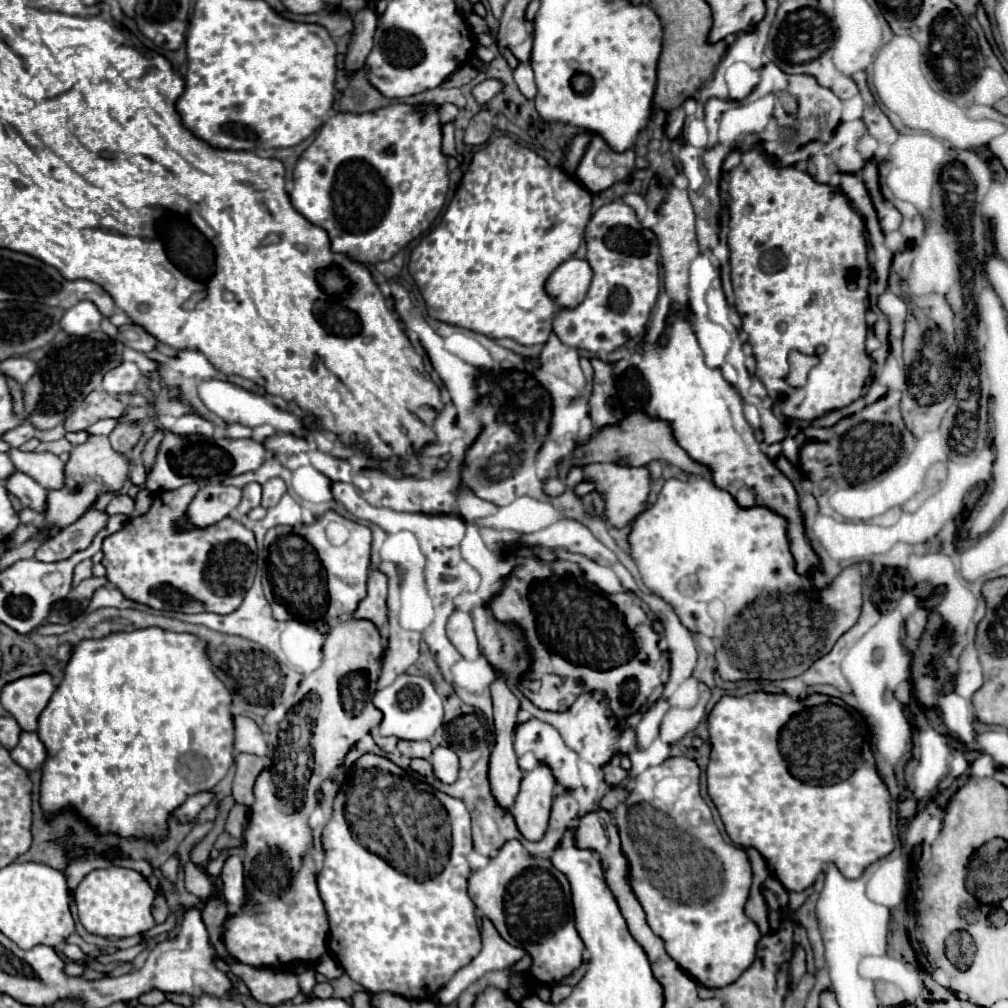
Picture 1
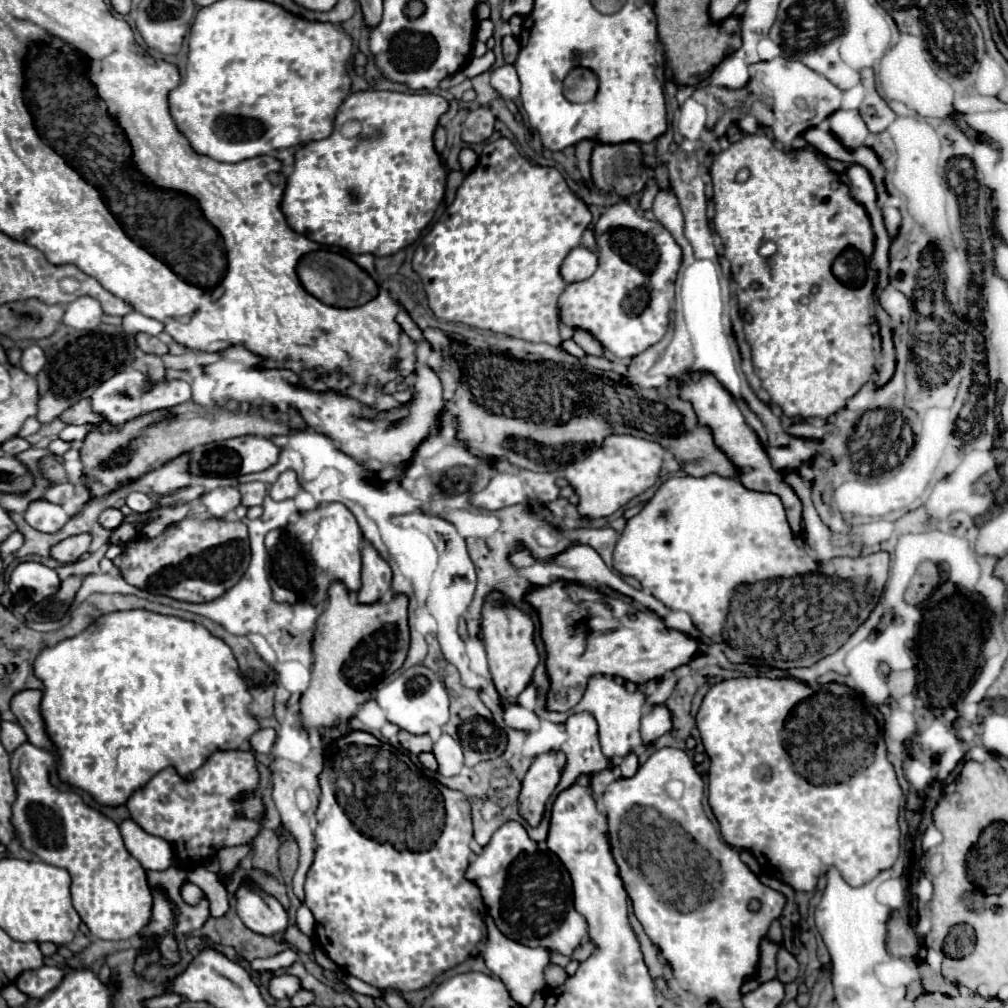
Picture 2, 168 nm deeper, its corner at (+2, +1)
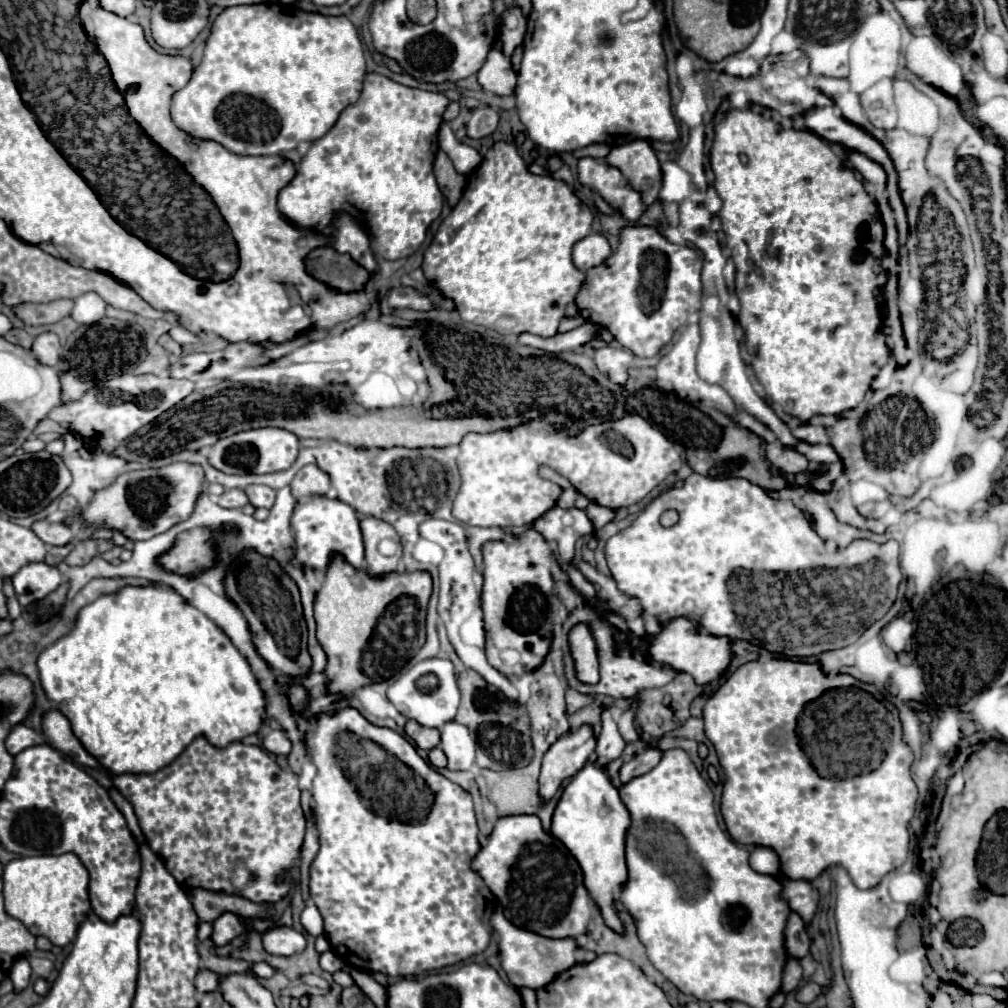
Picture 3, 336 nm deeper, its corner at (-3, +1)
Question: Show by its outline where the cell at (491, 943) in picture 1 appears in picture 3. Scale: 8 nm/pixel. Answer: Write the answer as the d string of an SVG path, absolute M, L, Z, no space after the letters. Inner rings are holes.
M497 907L493 912L490 922L492 928L496 934L498 934L498 946L500 946L500 958L502 958L502 968L504 972L508 974L508 980L510 984L514 984L516 988L542 988L546 986L548 982L552 982L560 972L572 968L576 964L576 958L574 958L574 952L578 948L576 940L574 938L544 938L540 934L534 934L534 932L528 932L528 930L522 930L518 926L514 926L512 922L506 920L504 916L503 908ZM536 944L546 944L550 948L550 956L542 956L538 950L536 950Z

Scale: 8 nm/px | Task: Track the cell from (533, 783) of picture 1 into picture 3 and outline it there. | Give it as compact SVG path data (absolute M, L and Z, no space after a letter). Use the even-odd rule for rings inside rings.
M582 724L576 730L560 736L544 754L540 772L540 794L550 800L562 782L574 776L596 750L596 736L592 726Z

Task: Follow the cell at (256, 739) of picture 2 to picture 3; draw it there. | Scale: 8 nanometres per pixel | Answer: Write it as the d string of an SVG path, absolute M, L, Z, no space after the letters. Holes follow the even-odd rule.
M272 730L266 738L264 738L264 748L272 754L290 754L290 748L292 748L292 742L288 740L286 732L284 730Z

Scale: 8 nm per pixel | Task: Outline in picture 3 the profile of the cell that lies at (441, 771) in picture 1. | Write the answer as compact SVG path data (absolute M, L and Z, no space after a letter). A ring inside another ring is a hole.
M450 720L442 726L440 732L442 732L440 748L444 750L448 758L448 768L450 770L470 770L474 764L476 742L470 736L468 728L456 720Z

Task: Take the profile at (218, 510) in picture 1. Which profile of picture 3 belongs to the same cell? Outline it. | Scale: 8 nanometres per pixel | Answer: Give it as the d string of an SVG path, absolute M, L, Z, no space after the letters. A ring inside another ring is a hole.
M226 490L226 492L220 496L218 504L220 504L222 508L242 508L242 506L248 504L248 496L246 496L244 490Z

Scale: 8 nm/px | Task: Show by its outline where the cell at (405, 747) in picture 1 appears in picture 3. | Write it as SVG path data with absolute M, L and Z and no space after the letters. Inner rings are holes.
M408 720L404 730L406 730L406 736L416 742L418 748L432 750L432 748L436 748L440 744L440 732L436 728L426 728L426 726L420 726L414 720Z

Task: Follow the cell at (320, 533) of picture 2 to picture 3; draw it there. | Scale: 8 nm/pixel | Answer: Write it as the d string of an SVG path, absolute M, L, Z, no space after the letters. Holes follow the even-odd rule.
M308 496L298 500L290 518L294 538L296 538L296 558L294 564L302 568L326 570L334 554L342 554L354 568L364 566L364 544L358 524L358 514L352 506L342 500L330 500L326 496Z

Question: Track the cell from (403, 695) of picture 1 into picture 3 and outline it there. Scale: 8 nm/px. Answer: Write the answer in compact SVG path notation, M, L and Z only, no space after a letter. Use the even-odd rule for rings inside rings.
M426 658L426 660L418 662L414 668L404 672L388 688L388 700L406 718L412 718L422 726L442 728L446 722L454 720L458 704L460 704L460 690L456 684L454 664L450 660L444 660L444 658Z

